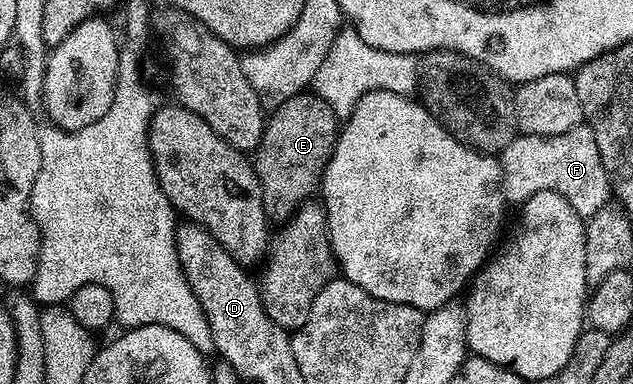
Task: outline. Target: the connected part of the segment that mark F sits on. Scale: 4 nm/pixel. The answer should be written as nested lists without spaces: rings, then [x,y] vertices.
[[[585,122],[573,126],[573,130],[565,130],[565,134],[560,136],[516,135],[515,140],[503,148],[499,164],[503,168],[503,193],[511,206],[521,206],[538,192],[556,192],[569,202],[569,206],[573,206],[573,210],[577,210],[579,216],[586,218],[597,214],[597,210],[604,208],[613,196],[611,178],[601,162],[593,130]]]

